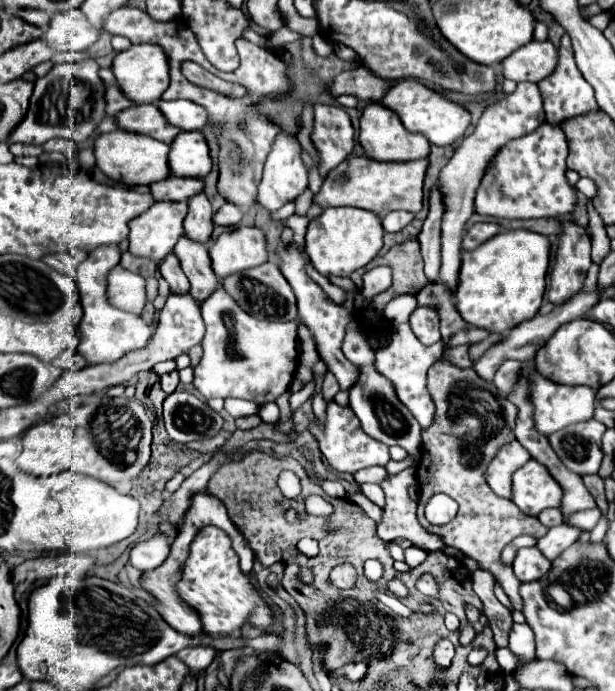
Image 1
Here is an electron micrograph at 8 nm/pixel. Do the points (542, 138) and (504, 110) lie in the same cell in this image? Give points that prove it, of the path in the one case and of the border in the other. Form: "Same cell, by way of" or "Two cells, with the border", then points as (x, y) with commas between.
Two cells, with the border (495, 156), (508, 142), (511, 142), (516, 138), (521, 138), (526, 134), (530, 134), (530, 132), (537, 130), (546, 121)

